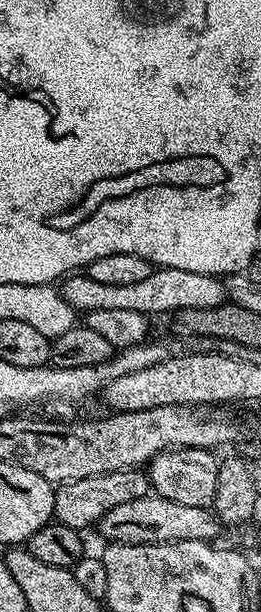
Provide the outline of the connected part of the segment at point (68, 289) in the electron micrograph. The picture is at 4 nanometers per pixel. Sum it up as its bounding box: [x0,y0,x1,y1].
[63,267,228,317]

